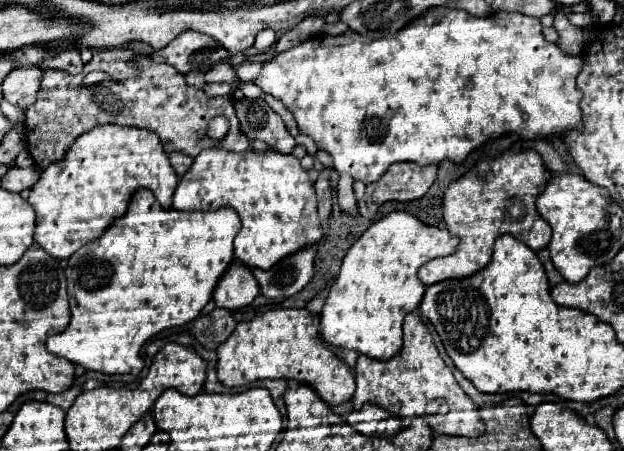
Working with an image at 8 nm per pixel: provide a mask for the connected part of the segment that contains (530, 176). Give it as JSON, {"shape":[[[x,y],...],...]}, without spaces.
{"shape":[[[506,150],[500,158],[484,160],[464,178],[452,182],[444,194],[444,222],[446,228],[460,238],[458,252],[430,260],[420,268],[418,278],[430,286],[432,282],[454,280],[480,272],[492,258],[496,238],[504,234],[514,236],[536,252],[546,248],[552,238],[552,228],[536,212],[536,196],[542,192],[546,182],[544,162],[534,150]]]}

